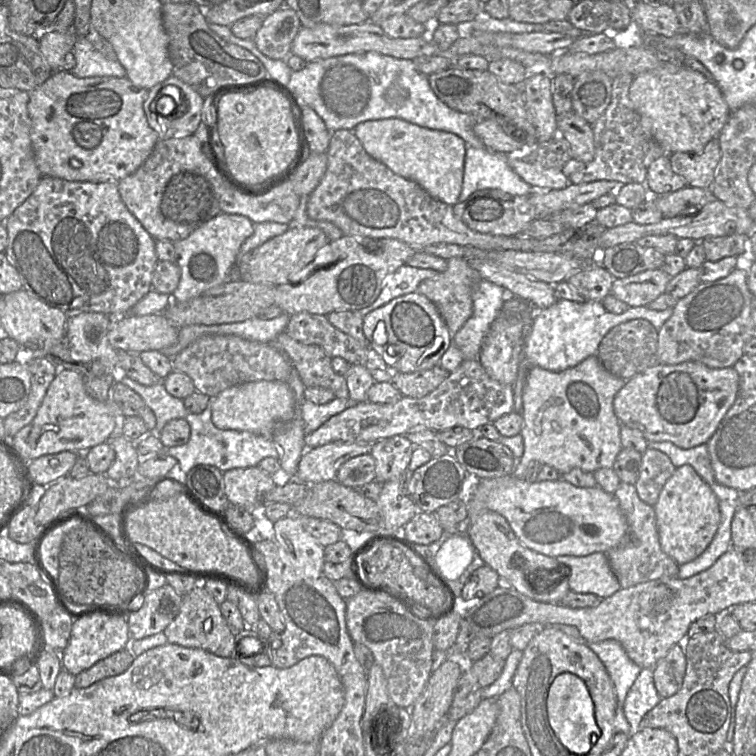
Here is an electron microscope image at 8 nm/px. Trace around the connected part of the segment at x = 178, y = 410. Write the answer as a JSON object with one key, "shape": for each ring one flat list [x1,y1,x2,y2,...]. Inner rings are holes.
{"shape":[[118,375,117,380,139,394,145,404,154,412,156,425,153,432,155,434,159,435,170,420,185,419,187,409,184,407,183,400,169,394,162,380,150,386,142,385,124,375]]}

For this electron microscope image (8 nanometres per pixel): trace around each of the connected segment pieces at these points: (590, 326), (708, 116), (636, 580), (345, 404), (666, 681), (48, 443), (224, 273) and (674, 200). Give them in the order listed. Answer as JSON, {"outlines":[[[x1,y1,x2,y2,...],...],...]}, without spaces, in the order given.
{"outlines":[[[557,300,553,305,536,310,531,325,525,335,523,357,519,364,518,375,513,385,514,409,522,411,522,395,531,366,538,366,552,372,561,372,572,368,584,359,597,355,597,350,604,336,615,326,633,319,644,319,659,331,663,324,672,316,673,308,656,311,647,306,629,307,622,314,608,312,601,302,586,301,583,303,569,300]],[[669,61,634,77,629,99,644,126,667,154,701,149,718,137,731,111,714,81,685,66]],[[620,482,613,495,618,500,628,529,622,542,605,554,621,588,629,588,658,579,677,578,679,565,663,552,660,546,654,508,639,498,634,484]],[[336,397,326,404,317,405,309,400,304,400,299,406,299,416,304,421,305,436,316,431,332,416,347,409,351,404,350,399]],[[684,643,673,646,652,669,654,685,660,697,673,696,681,688,685,676]],[[59,369,32,422,19,430,11,439,18,452,28,461,64,451,85,453,94,446,105,443,114,434,121,434,118,433,119,422,120,415,111,402,111,397,110,402,92,398,85,389,84,376,78,370]],[[220,212,186,238,174,243,175,262,180,268,180,281,172,293,172,301,185,302,228,279,243,242,254,231,254,223,240,214]],[[685,186,675,192,657,196,657,207,663,218,694,216,715,198,710,189]]]}

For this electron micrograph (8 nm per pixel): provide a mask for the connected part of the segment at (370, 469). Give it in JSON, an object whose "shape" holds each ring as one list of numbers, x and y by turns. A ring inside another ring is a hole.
{"shape":[[371,453,359,455,346,461,336,478,339,483,351,488,359,488,376,480,376,463]]}

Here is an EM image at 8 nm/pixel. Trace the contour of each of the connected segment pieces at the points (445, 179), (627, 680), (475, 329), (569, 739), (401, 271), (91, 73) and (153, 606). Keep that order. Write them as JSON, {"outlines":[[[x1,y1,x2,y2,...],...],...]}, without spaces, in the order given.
{"outlines":[[[400,118,367,120,356,125,354,133,366,152,394,173,415,181,434,199,452,206,459,202,467,150,460,136]],[[608,639,586,644,602,661,614,685,617,698,615,731,631,735,633,732,624,715,624,703,642,668,629,658,623,646,616,640]],[[480,280,472,289,473,314,453,335,453,342,440,365,454,372,464,360,479,360,483,341,507,298,507,291,490,281]],[[572,673,558,675,550,685,547,699,550,725,560,742,574,754,586,754,600,737,594,705,584,681]],[[408,264,402,265,386,277,378,298,370,306,355,312,365,317,392,299,415,292,423,280,436,277,439,274,440,272,434,269,417,268]],[[78,36,72,50,76,66,71,73,79,78,126,77,126,71,117,59,108,60,102,55,100,52,102,46,103,41,94,41,92,45,85,36]],[[169,584,148,592,140,610,127,618,131,641,163,632,176,618,182,596]]]}

